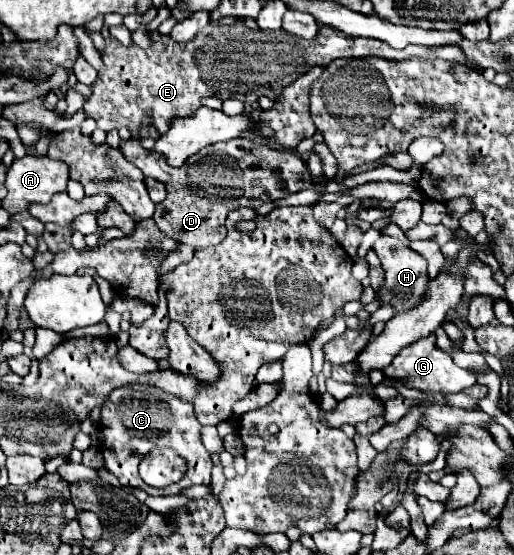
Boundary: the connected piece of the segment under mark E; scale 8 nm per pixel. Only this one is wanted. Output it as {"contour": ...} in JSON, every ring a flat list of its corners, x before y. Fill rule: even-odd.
{"contour":[[223,17,215,23,209,23,201,29,191,43,175,43,167,35,151,33,155,45,149,49,139,49,135,45,123,47,117,39,107,39,103,49,105,69,99,73,93,83,93,95,85,103,87,117,97,121,97,127,103,131,119,129,127,125,131,135,137,137,139,125,147,121,155,123,159,133,169,129,173,117,187,117,201,107,203,97,229,99,235,97,243,103,253,103,259,97,275,99,281,95,281,89,291,85,297,77,309,71,315,65,329,65,337,57,381,57,391,61,401,61,409,57,421,59,449,59,465,63,457,47,415,47,393,49,387,43,371,37,351,37,327,25,319,27,315,39,305,41,297,39,283,29,279,31,261,31,251,19]]}

